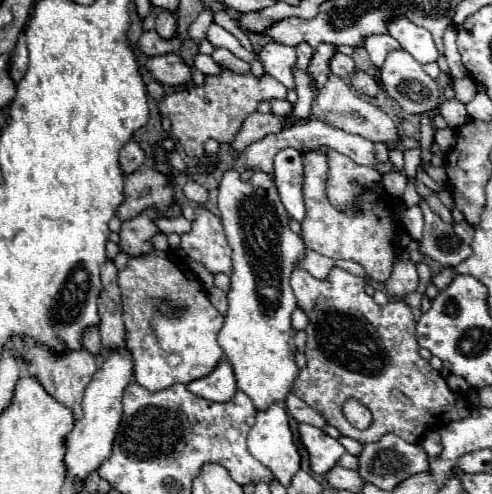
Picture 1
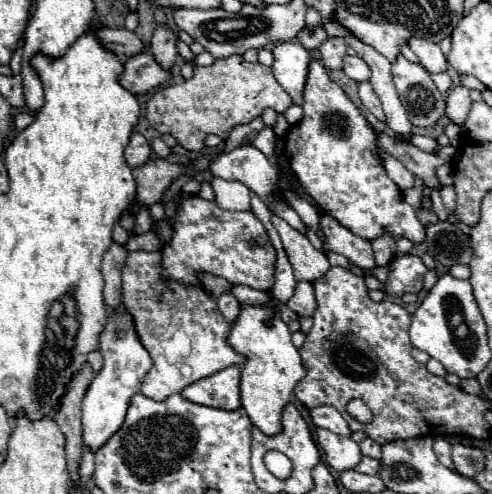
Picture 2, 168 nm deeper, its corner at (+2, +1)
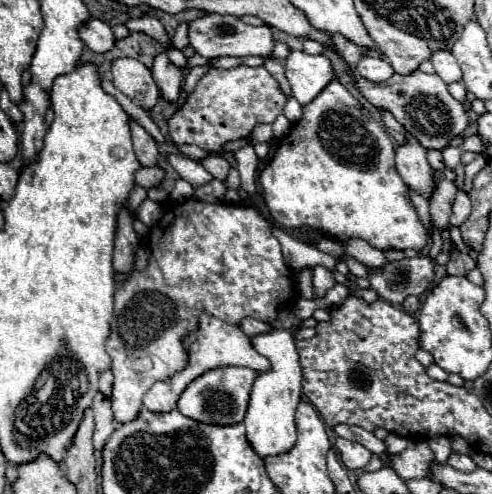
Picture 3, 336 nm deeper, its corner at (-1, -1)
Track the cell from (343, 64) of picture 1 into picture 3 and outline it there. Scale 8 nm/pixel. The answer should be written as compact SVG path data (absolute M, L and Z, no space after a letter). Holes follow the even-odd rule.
M364 57L358 65L356 65L356 71L364 77L364 79L370 79L374 83L382 83L386 79L390 79L394 75L394 69L392 65L382 59L382 57Z

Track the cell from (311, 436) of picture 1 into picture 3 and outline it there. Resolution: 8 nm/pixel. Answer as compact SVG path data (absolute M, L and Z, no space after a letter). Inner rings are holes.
M338 437L338 441L336 441L336 451L340 453L342 463L348 469L352 469L352 471L362 469L370 461L370 457L372 457L372 453L364 445L348 441L348 439L342 439L342 437Z

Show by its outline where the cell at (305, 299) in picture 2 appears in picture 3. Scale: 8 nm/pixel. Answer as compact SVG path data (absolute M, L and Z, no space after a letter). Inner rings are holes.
M322 265L314 267L314 293L316 293L316 297L322 297L334 285L336 285L336 281L334 281L334 275L330 269L326 269Z

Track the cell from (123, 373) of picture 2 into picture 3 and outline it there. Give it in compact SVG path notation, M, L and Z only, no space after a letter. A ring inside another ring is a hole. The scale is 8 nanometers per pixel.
M188 199L170 207L160 223L150 231L148 267L144 271L132 271L130 279L114 295L112 335L106 343L114 373L114 389L110 395L114 419L120 423L134 421L142 409L144 393L156 381L170 379L188 365L184 339L198 329L198 319L204 311L232 325L240 325L244 317L274 321L282 303L292 301L294 295L296 287L292 271L284 263L280 243L272 235L270 223L258 209L246 205L234 207L228 203L204 203L198 199Z

